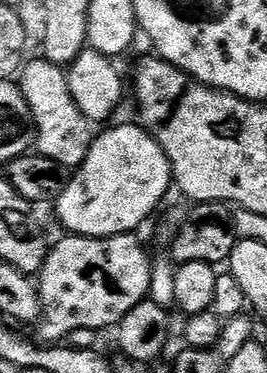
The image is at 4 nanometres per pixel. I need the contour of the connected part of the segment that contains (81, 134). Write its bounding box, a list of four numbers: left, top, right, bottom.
[20,58,92,170]

